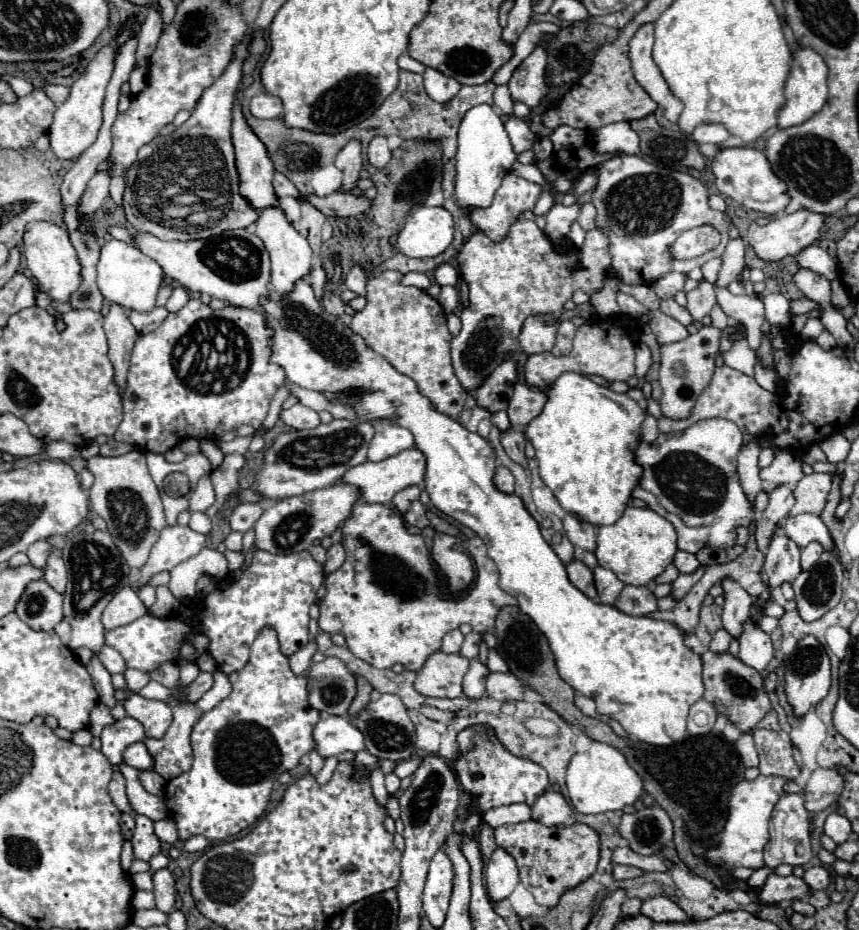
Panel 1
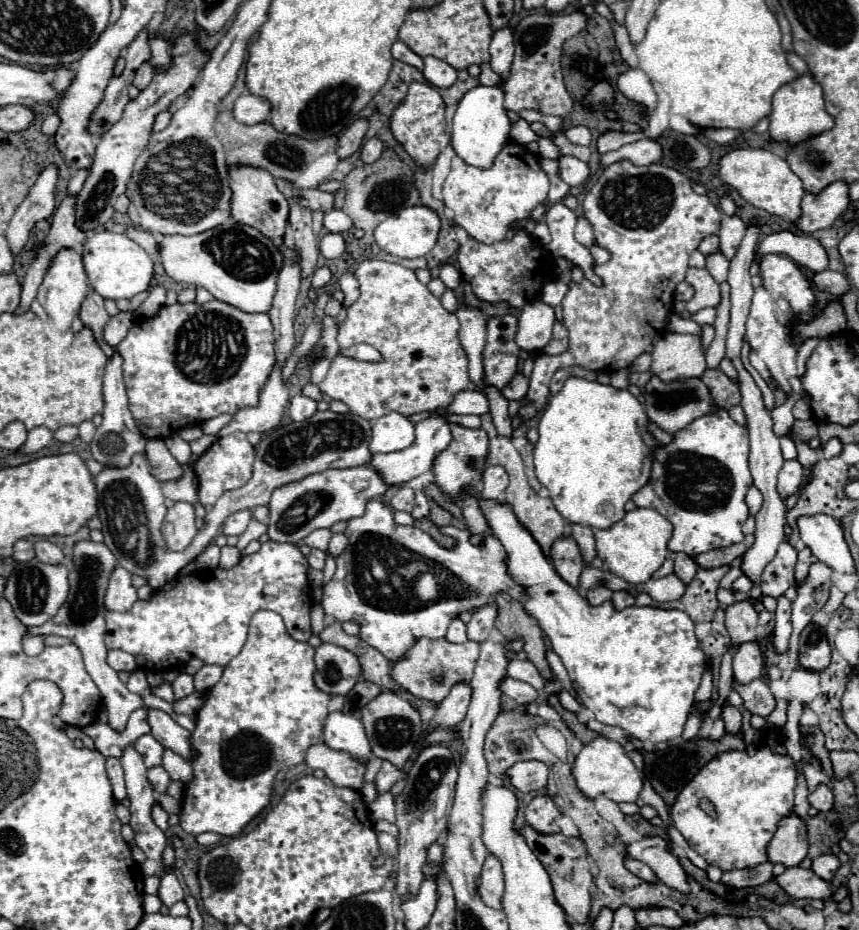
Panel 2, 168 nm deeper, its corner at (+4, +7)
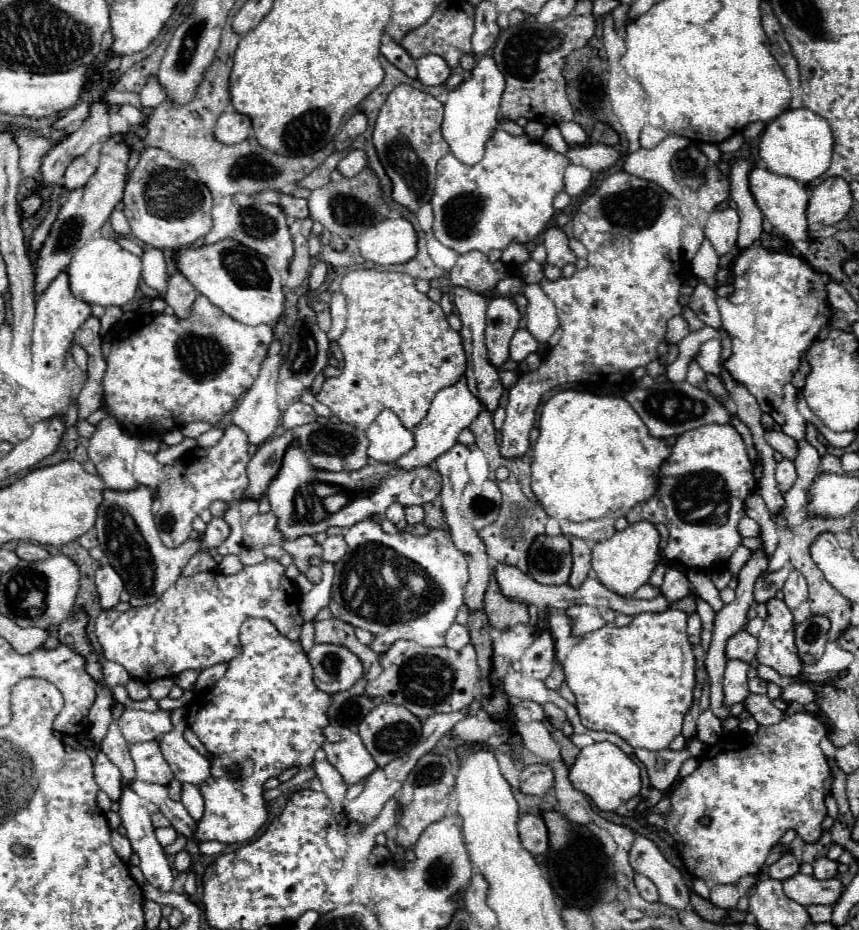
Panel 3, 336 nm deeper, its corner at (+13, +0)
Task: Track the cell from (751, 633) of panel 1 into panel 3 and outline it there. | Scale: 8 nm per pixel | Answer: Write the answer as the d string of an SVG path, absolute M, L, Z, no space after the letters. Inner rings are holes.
M729 660L725 668L725 680L723 680L723 692L725 692L725 706L731 706L735 702L743 702L749 694L747 690L747 670L749 664L743 660Z

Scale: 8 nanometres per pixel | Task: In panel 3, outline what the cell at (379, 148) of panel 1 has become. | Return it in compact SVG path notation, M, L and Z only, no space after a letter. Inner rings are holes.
M349 150L349 154L339 162L337 170L343 176L351 178L351 176L357 176L365 166L367 166L367 154L363 150Z

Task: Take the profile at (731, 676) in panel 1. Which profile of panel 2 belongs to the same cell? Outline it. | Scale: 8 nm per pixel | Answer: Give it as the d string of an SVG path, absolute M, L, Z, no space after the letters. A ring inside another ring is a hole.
M762 679L752 681L750 685L734 685L734 689L744 699L744 707L756 715L768 717L776 707L776 699Z

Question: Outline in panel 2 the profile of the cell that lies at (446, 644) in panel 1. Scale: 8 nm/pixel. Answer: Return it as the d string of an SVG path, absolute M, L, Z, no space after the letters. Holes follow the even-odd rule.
M454 619L448 627L448 633L446 633L446 639L450 643L466 643L468 637L466 637L466 625L462 623L462 619Z

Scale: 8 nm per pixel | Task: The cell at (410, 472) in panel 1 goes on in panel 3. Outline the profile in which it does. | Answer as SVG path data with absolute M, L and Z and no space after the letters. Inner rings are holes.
M461 378L455 386L449 386L449 388L443 388L437 392L435 400L431 402L431 408L427 412L427 416L421 420L421 424L413 430L413 436L415 436L415 446L405 454L401 456L401 460L397 460L397 468L421 468L421 466L429 466L433 460L437 460L437 456L445 454L449 448L453 448L453 444L457 444L457 436L463 428L467 428L475 418L477 414L483 410L481 402L469 392L467 384L465 384L465 378Z

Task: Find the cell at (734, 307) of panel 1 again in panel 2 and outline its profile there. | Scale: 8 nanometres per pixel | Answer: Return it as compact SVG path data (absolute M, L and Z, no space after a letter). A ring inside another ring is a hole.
M708 235L708 237L704 237L702 239L702 243L698 245L698 251L700 253L704 253L704 255L710 255L710 253L714 253L714 251L718 251L718 237L716 235Z

